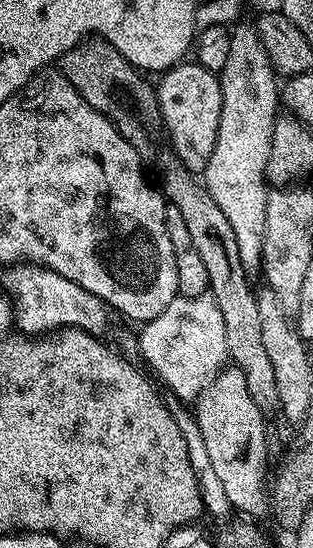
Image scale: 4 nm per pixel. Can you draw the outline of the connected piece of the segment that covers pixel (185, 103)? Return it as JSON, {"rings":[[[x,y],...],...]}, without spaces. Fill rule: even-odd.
{"rings":[[[182,62],[168,69],[156,81],[155,87],[161,111],[160,121],[169,130],[169,140],[173,143],[171,152],[181,160],[187,171],[194,174],[204,173],[211,158],[211,150],[215,150],[215,138],[223,106],[218,73],[207,70],[196,62]]]}

